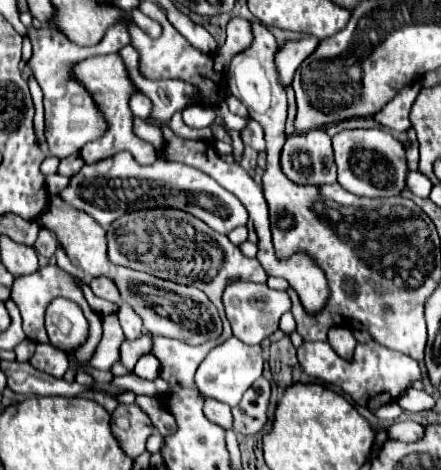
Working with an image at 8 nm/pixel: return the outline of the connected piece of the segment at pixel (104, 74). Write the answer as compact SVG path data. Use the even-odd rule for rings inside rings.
M109 54L109 56L95 56L95 58L87 58L87 60L75 62L75 66L71 66L71 78L75 78L89 92L89 96L95 102L95 106L99 108L99 112L107 120L105 134L95 138L95 140L91 140L87 146L83 146L83 150L79 154L83 158L83 162L85 164L93 164L93 162L111 158L117 152L131 152L135 162L139 162L143 166L153 164L157 160L155 148L151 144L143 142L141 138L137 138L133 134L133 128L131 128L133 126L131 124L133 122L133 114L129 110L127 102L129 102L129 96L135 92L135 86L131 84L121 58L117 54Z

